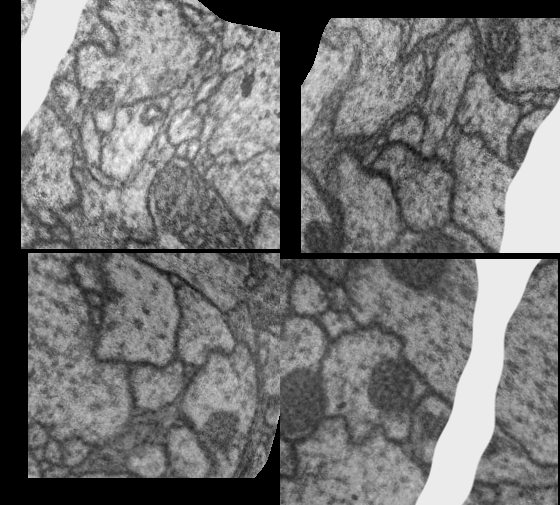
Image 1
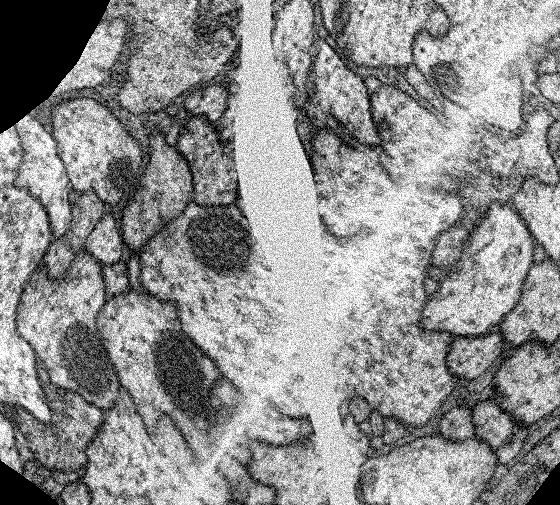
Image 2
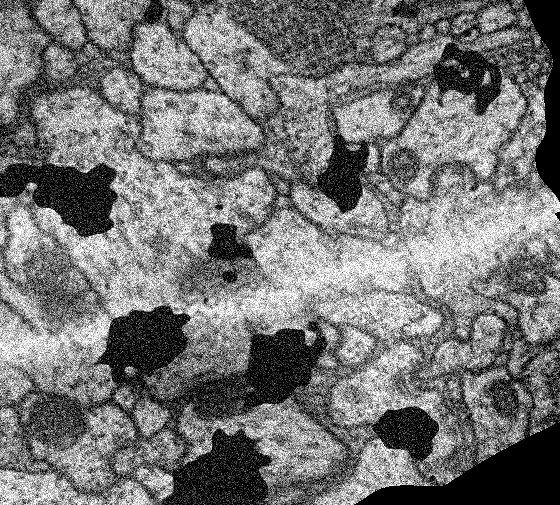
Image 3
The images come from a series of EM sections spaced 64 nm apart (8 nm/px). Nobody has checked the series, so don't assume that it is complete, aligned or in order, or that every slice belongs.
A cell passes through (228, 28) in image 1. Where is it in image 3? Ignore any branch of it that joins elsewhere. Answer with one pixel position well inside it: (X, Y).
(493, 17)

